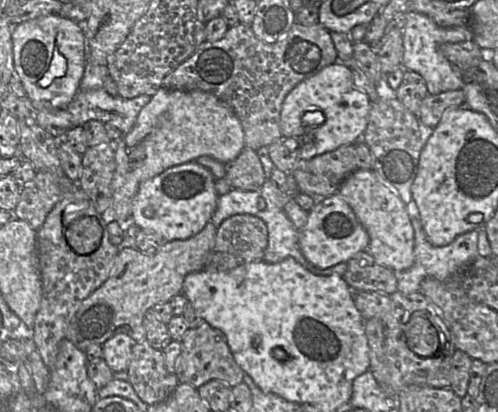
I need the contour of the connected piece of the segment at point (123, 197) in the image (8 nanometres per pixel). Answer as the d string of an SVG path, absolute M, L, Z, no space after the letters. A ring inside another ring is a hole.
M162 86L157 90L157 92L151 97L150 101L140 110L136 122L132 129L127 133L124 134L117 142L114 144L114 152L115 152L115 163L116 163L116 168L115 172L113 175L113 179L111 182L111 189L112 189L112 205L110 207L110 215L118 221L119 223L126 223L129 221L130 214L131 214L131 206L132 206L132 201L138 191L138 188L140 184L149 179L152 178L166 169L187 163L187 162L192 162L198 159L201 156L210 156L214 158L215 160L218 160L224 164L234 160L240 152L243 150L245 147L245 135L244 131L242 128L242 124L237 117L236 113L232 109L232 107L227 104L226 102L222 101L218 97L216 97L214 94L204 91L204 90L181 90L181 89L176 89L176 88L166 88Z

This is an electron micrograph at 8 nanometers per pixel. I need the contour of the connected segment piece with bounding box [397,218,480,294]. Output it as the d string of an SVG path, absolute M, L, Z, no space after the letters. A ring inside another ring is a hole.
M411 218L414 230L414 264L407 270L397 274L398 291L404 294L417 292L423 279L432 277L438 281L444 281L451 276L464 271L479 256L477 230L463 233L455 238L453 242L446 246L437 247L432 245L425 235L420 218Z

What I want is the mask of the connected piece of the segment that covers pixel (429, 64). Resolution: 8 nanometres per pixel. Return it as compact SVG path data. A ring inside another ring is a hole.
M418 12L406 13L406 25L402 30L404 69L417 72L425 80L428 93L436 95L462 88L461 70L452 64L441 52L440 45L446 42L458 43L473 40L469 25L444 28L438 26L428 16Z

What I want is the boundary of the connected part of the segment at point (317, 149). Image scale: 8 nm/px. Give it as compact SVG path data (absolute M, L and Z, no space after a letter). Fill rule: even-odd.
M337 60L298 83L286 95L280 112L282 139L294 140L299 159L310 160L360 141L367 127L370 109L371 101L367 94L355 86L349 68ZM315 110L320 110L325 115L324 123L318 127L309 126L302 120L304 112Z

